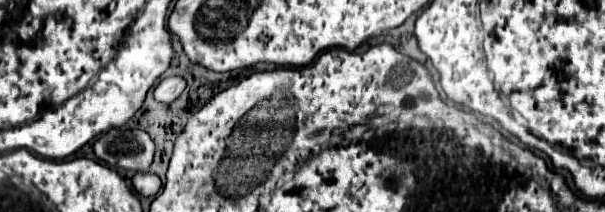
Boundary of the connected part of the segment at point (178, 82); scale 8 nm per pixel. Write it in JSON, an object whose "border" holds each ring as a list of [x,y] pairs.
{"border":[[[167,77],[167,79],[163,79],[163,81],[157,85],[157,89],[155,89],[155,99],[157,99],[159,103],[169,105],[169,103],[173,103],[173,101],[183,93],[185,87],[187,87],[187,83],[185,83],[183,77]]]}

